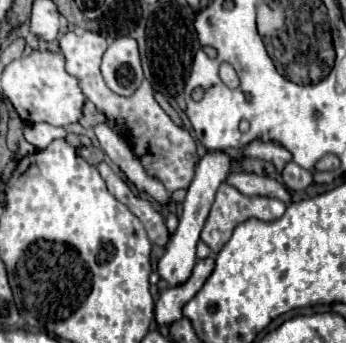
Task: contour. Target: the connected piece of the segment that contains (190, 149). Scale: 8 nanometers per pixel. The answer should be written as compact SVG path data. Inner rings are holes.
M72 29L60 37L60 51L66 59L66 71L78 79L82 93L96 105L96 111L106 115L106 123L120 135L120 139L124 139L132 147L146 173L160 179L170 193L174 193L176 189L188 189L196 167L196 143L192 135L188 133L188 129L178 127L158 105L152 95L150 81L144 81L140 89L132 93L132 97L120 97L118 93L112 93L108 89L100 73L100 59L106 47L106 39L88 29Z

